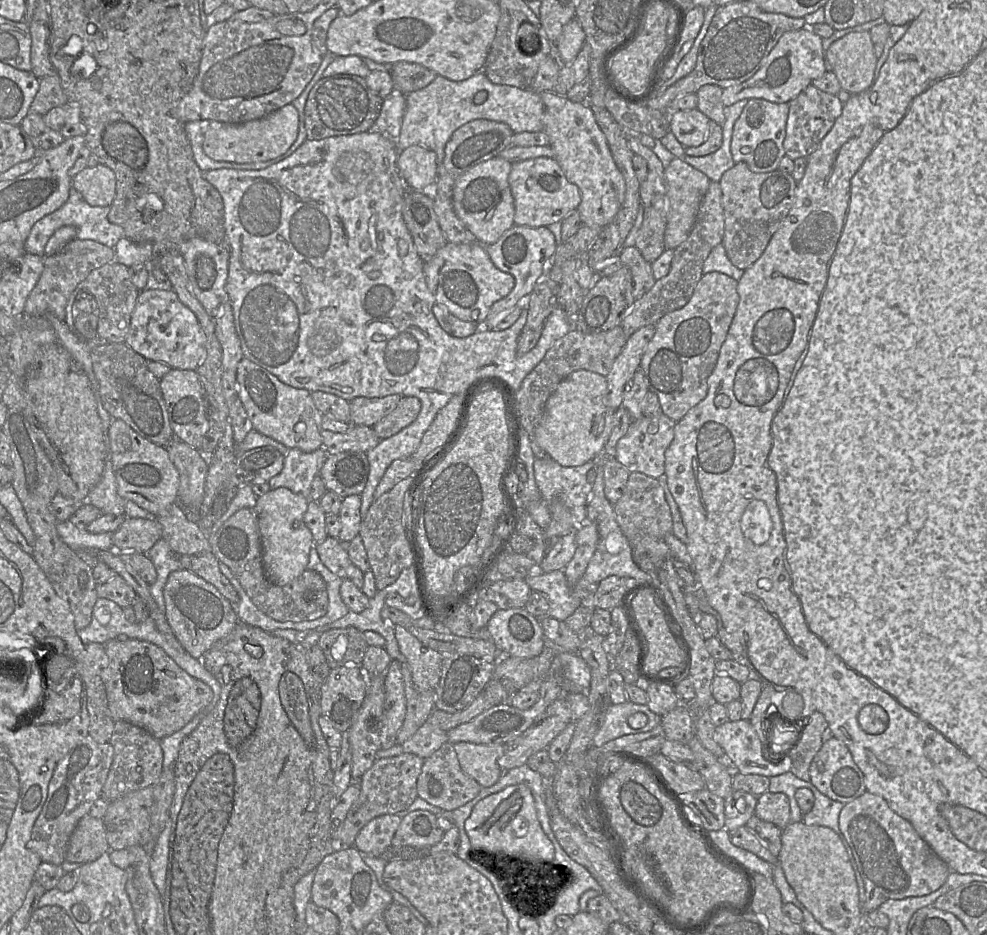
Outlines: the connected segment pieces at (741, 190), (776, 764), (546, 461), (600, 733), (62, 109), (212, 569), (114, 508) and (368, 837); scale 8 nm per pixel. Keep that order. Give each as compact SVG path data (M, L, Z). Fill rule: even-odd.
M739 162L724 172L719 184L722 190L725 223L722 244L732 264L739 269L745 270L760 258L772 235L788 215L794 203L797 182L791 174L782 172L779 169L771 172L756 173L751 171L746 163Z
M749 720L728 721L716 727L714 740L724 750L733 772L770 778L791 770L791 757L783 759L765 751Z
M551 457L535 458L534 477L537 487L545 502L550 503L553 498L561 496L570 508L574 520L578 525L587 521L587 504L592 490L592 484L587 481L587 472L595 467L593 460L576 467L564 467Z
M628 700L622 704L611 704L606 712L601 728L597 731L593 738L592 746L599 747L622 736L649 732L660 724L660 719L661 717L652 712L647 705L635 704ZM636 712L644 713L648 718L647 724L640 729L633 729L628 724L628 717Z
M68 102L51 109L43 115L43 120L49 128L59 132L65 139L84 136L86 133L77 103Z
M212 551L195 555L180 555L178 559L183 569L195 573L212 584L222 596L235 606L239 595L230 581L221 572L219 568L220 561Z
M109 459L100 481L88 494L87 503L97 507L102 514L125 515L126 501L118 494L116 477Z
M384 814L370 820L357 834L354 847L361 854L390 857L392 840L402 817Z

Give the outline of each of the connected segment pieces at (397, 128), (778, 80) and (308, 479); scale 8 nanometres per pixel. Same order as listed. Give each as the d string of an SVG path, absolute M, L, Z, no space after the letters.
M393 89L391 94L383 99L380 114L369 131L382 133L397 141L401 132L405 110L406 99L404 94Z
M805 26L799 30L785 32L765 59L765 64L748 80L723 88L721 100L724 107L728 107L743 99L760 98L774 103L789 103L797 97L813 80L820 78L826 72L823 61L822 38L811 28Z
M323 447L309 453L297 448L289 449L285 456L283 469L268 481L271 489L286 487L311 500L312 481L316 475L319 475L327 457L328 453Z

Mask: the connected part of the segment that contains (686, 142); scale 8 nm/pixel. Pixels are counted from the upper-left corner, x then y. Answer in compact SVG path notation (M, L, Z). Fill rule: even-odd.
M699 109L674 111L670 114L670 131L684 147L697 147L709 137L710 119Z

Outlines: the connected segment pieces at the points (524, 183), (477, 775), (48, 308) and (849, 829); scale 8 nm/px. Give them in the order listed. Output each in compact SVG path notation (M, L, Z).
M537 157L512 164L508 182L514 198L514 224L517 226L548 227L576 211L581 202L579 188L568 181L555 158Z
M453 744L459 765L464 773L483 788L493 786L501 777L498 759L504 753L503 744Z
M74 238L59 252L44 257L44 269L27 298L24 314L26 316L53 315L65 320L66 305L71 293L93 270L115 261L115 251L93 240Z
M866 791L845 804L839 814L839 828L851 848L865 885L863 914L878 909L887 900L928 895L939 889L951 872L912 824L894 812L877 794Z

